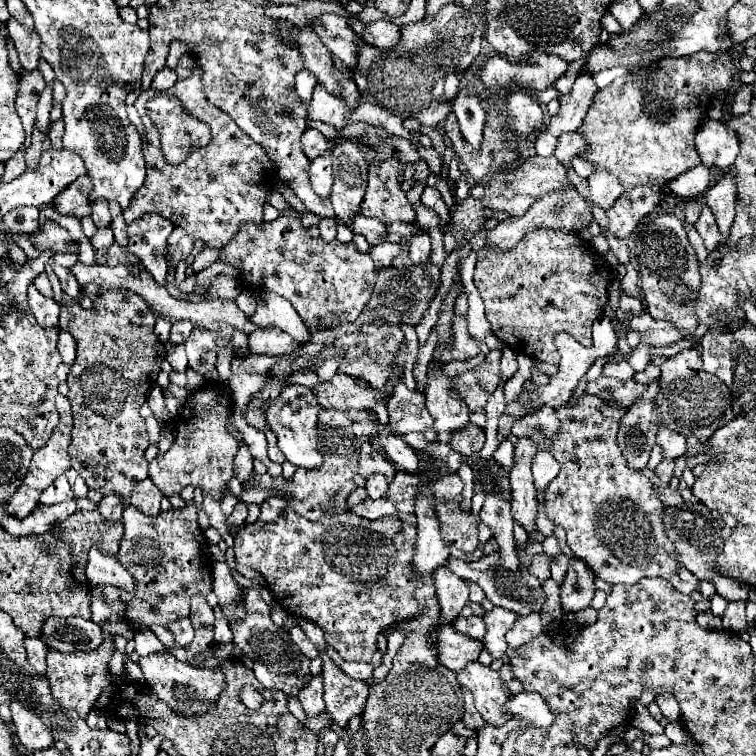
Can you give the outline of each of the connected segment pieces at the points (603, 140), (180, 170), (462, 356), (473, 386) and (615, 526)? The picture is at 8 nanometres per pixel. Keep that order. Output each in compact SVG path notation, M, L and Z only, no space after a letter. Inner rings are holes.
M697 52L687 58L663 58L649 70L643 70L637 78L625 82L619 88L599 90L585 114L579 132L589 142L589 148L583 152L583 158L597 166L597 170L613 172L625 186L625 192L633 190L637 184L667 184L675 176L701 164L701 158L695 150L695 134L701 128L703 118L707 116L713 98L719 92L731 88L735 78L735 62L731 61L731 52Z
M197 68L187 80L175 82L175 86L169 90L142 91L135 102L135 108L141 114L145 127L143 156L147 162L147 178L137 190L137 196L133 196L129 208L123 210L125 222L133 222L147 212L159 212L175 226L183 226L183 230L187 230L193 238L201 238L213 248L221 248L223 244L227 244L237 234L241 222L263 222L267 190L270 191L271 181L276 174L273 163L261 145L253 142L225 112L205 100L201 72ZM151 92L155 92L154 96L177 96L181 104L185 104L185 112L193 112L197 120L205 120L209 124L211 142L205 148L197 148L197 152L191 152L189 160L175 166L169 164L163 158L157 128L154 128L145 112L145 102L151 98ZM263 164L271 164L272 168Z
M453 316L453 340L441 348L441 356L445 356L445 362L451 360L467 360L479 354L479 348L473 340L473 336L467 330L467 316Z
M467 370L459 376L455 376L451 380L451 388L461 396L461 400L467 404L469 412L479 412L485 410L487 400L489 400L489 392L485 392L479 382L475 380L475 372Z
M583 394L575 406L561 406L561 430L557 436L543 438L539 432L530 437L537 450L553 452L561 464L555 480L547 486L547 516L565 528L567 546L575 556L589 562L595 576L609 584L635 584L641 578L665 578L677 592L693 594L699 590L695 574L679 562L669 540L663 514L665 504L655 492L651 480L627 466L619 446L617 430L627 408L611 406L597 396Z

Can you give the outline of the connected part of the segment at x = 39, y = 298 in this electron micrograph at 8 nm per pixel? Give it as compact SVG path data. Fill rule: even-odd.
M33 284L29 286L29 306L41 326L57 326L61 306L53 298L45 298L43 294L39 294Z

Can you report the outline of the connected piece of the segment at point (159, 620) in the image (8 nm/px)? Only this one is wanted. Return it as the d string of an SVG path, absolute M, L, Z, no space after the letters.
M125 506L123 510L123 538L121 548L117 552L117 560L131 572L135 578L135 590L121 590L121 600L125 602L125 620L135 628L151 628L153 624L169 626L181 616L189 616L189 600L193 596L207 596L211 592L211 570L213 560L203 536L203 530L197 524L197 510L187 506L185 510L169 510L157 516L147 516L133 506Z

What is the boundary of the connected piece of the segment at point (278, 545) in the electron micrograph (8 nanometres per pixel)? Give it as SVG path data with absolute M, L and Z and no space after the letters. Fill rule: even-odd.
M267 498L261 504L261 516L257 522L235 534L233 548L237 564L257 570L277 598L275 602L291 616L311 618L317 622L325 630L327 644L333 646L343 660L379 666L381 652L377 650L377 636L425 610L425 606L415 600L415 590L421 586L421 576L415 572L413 564L415 540L415 526L395 516L367 520L355 514L337 514L309 522L303 516L297 516L283 498Z

